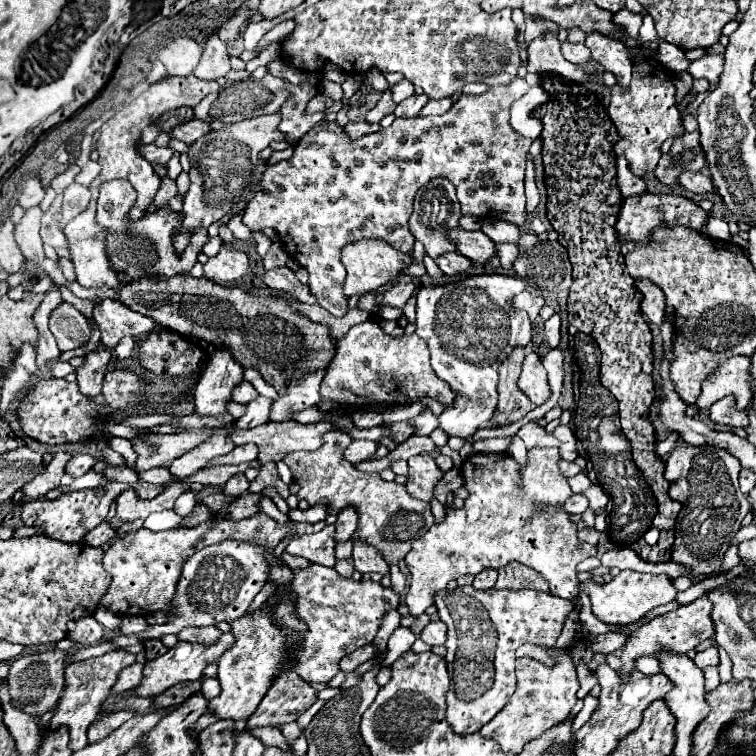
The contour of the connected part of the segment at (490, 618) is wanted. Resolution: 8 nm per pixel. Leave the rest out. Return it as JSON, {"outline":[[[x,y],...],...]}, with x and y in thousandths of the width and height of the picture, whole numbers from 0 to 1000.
{"outline":[[[626,775],[575,783],[573,799],[578,802],[581,817],[594,831],[589,876],[597,894],[597,910],[591,915],[589,952],[601,970],[611,974],[634,967],[636,958],[644,958],[679,918],[681,860],[694,849],[731,857],[745,823],[758,804],[755,794],[742,794],[731,786],[700,778],[649,778],[636,783]]]}

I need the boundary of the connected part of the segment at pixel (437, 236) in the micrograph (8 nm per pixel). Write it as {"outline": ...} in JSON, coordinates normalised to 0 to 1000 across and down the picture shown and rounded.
{"outline":[[[578,235],[578,238],[570,238],[567,243],[562,243],[562,249],[554,249],[554,254],[549,259],[549,275],[541,288],[541,304],[552,317],[560,320],[565,336],[570,341],[578,341],[581,336],[602,333],[599,323],[594,323],[594,317],[589,317],[589,307],[594,307],[594,302],[607,299],[607,288],[610,288],[610,278],[607,278],[607,265],[602,259],[599,243],[589,235]]]}

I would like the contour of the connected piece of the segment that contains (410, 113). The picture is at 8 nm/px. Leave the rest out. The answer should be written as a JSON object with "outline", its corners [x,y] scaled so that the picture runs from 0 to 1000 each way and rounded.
{"outline":[[[557,124],[557,127],[541,127],[541,130],[525,138],[521,152],[524,155],[549,156],[554,151],[554,146],[565,138],[565,132],[567,130],[562,124]]]}

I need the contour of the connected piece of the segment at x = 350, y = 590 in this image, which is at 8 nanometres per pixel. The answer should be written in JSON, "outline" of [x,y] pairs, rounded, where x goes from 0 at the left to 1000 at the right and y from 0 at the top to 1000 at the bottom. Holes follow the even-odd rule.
{"outline":[[[409,746],[401,754],[388,754],[388,767],[382,770],[382,780],[374,783],[382,796],[388,796],[388,812],[406,825],[406,833],[396,839],[390,847],[380,847],[377,836],[369,833],[369,823],[358,810],[358,802],[366,791],[356,791],[337,810],[327,810],[324,815],[306,823],[306,839],[311,849],[295,862],[290,870],[290,905],[292,915],[287,923],[279,923],[274,939],[263,952],[250,963],[255,974],[261,974],[274,960],[287,952],[327,952],[345,923],[369,894],[374,884],[388,876],[388,886],[403,902],[433,905],[448,889],[448,873],[456,865],[470,862],[472,857],[491,852],[504,817],[512,807],[525,804],[528,786],[517,778],[504,775],[493,767],[467,767],[454,765],[443,757],[443,751],[430,751],[422,746]],[[361,828],[361,833],[356,833]]]}

